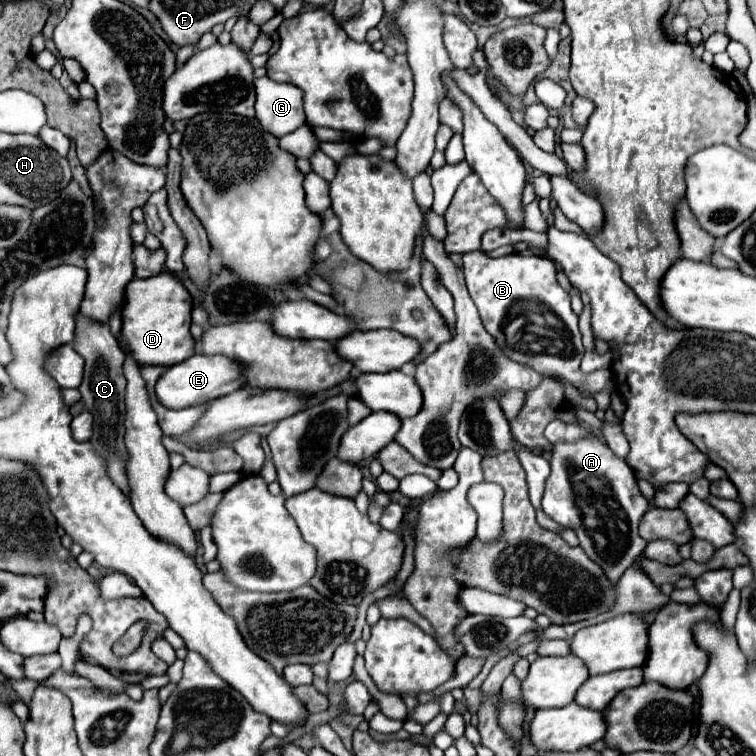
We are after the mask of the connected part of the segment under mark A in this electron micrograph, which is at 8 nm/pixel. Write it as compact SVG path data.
M587 435L577 441L555 443L549 463L551 463L551 475L545 481L543 511L559 525L573 529L577 533L577 537L581 541L581 549L587 553L587 557L593 559L597 565L601 565L605 575L609 575L609 579L613 579L613 583L617 583L617 579L623 575L623 571L629 569L637 557L641 557L641 553L647 545L647 541L643 541L641 535L637 533L637 525L649 505L639 491L633 471L597 435Z

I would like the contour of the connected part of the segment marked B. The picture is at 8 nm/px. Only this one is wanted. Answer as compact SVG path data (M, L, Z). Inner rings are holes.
M473 251L463 255L463 271L469 295L479 309L487 333L495 337L495 343L509 359L529 365L541 375L565 377L575 387L587 385L591 395L611 387L613 375L609 369L589 375L583 375L579 369L585 349L577 315L571 311L569 295L557 283L557 269L549 257L511 253L493 259L481 251Z

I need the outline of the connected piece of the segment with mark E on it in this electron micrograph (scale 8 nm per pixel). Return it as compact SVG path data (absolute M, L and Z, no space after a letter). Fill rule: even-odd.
M195 353L193 357L173 365L173 367L167 367L163 371L163 375L159 377L159 381L155 385L155 395L157 395L159 403L167 409L185 409L185 407L203 405L215 397L233 393L241 385L243 385L243 375L241 375L241 367L235 361L225 359L223 355L209 357L209 355Z

